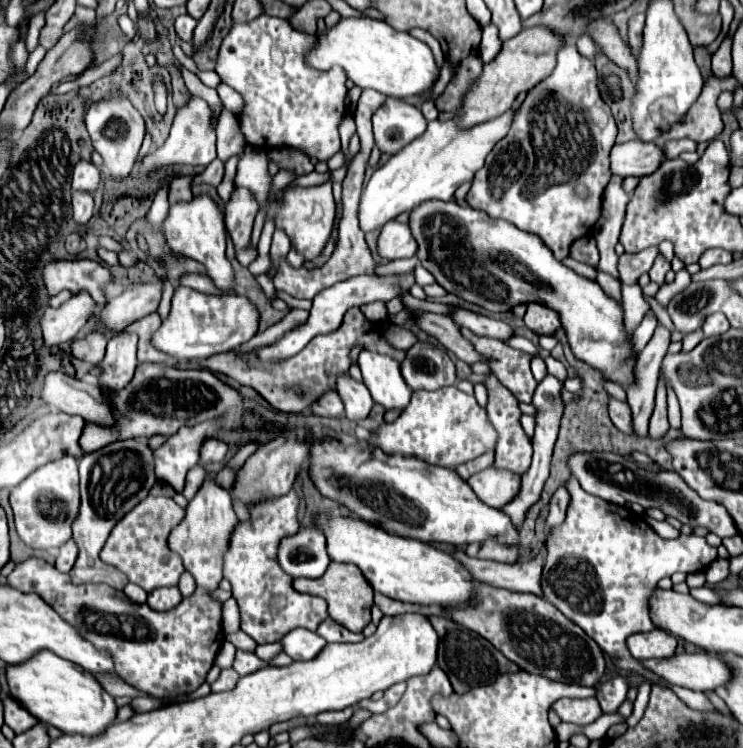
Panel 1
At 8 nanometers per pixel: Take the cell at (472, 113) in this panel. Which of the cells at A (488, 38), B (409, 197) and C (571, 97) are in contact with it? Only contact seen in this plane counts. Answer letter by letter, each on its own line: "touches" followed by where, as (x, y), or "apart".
A: touches (496, 54)
B: touches (482, 122)
C: touches (551, 71)

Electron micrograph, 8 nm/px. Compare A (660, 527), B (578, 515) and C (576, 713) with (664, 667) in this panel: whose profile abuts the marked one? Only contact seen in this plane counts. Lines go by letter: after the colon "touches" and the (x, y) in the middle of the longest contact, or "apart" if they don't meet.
A: apart
B: touches (650, 671)
C: apart

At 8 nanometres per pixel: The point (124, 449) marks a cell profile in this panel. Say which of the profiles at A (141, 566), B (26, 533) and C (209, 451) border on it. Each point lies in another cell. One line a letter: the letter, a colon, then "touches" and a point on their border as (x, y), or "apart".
A: touches (109, 535)
B: touches (80, 498)
C: apart

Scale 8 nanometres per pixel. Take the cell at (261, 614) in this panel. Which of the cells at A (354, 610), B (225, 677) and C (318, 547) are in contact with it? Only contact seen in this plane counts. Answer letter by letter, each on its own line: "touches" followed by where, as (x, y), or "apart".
A: touches (312, 595)
B: apart
C: touches (278, 550)

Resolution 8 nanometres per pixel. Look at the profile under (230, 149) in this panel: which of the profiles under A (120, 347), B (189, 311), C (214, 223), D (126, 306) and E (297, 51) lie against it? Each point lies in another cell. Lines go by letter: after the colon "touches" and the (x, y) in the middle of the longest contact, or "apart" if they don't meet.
A: apart
B: apart
C: apart
D: apart
E: touches (240, 129)

